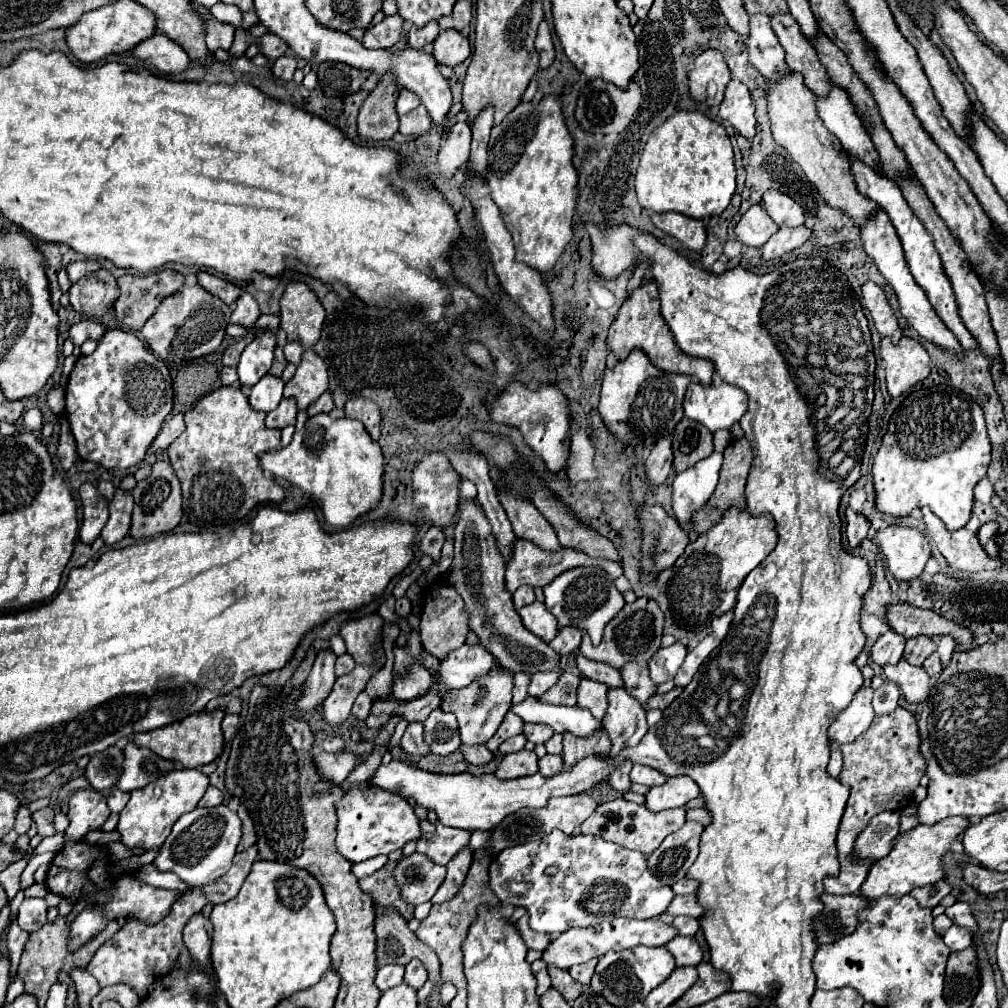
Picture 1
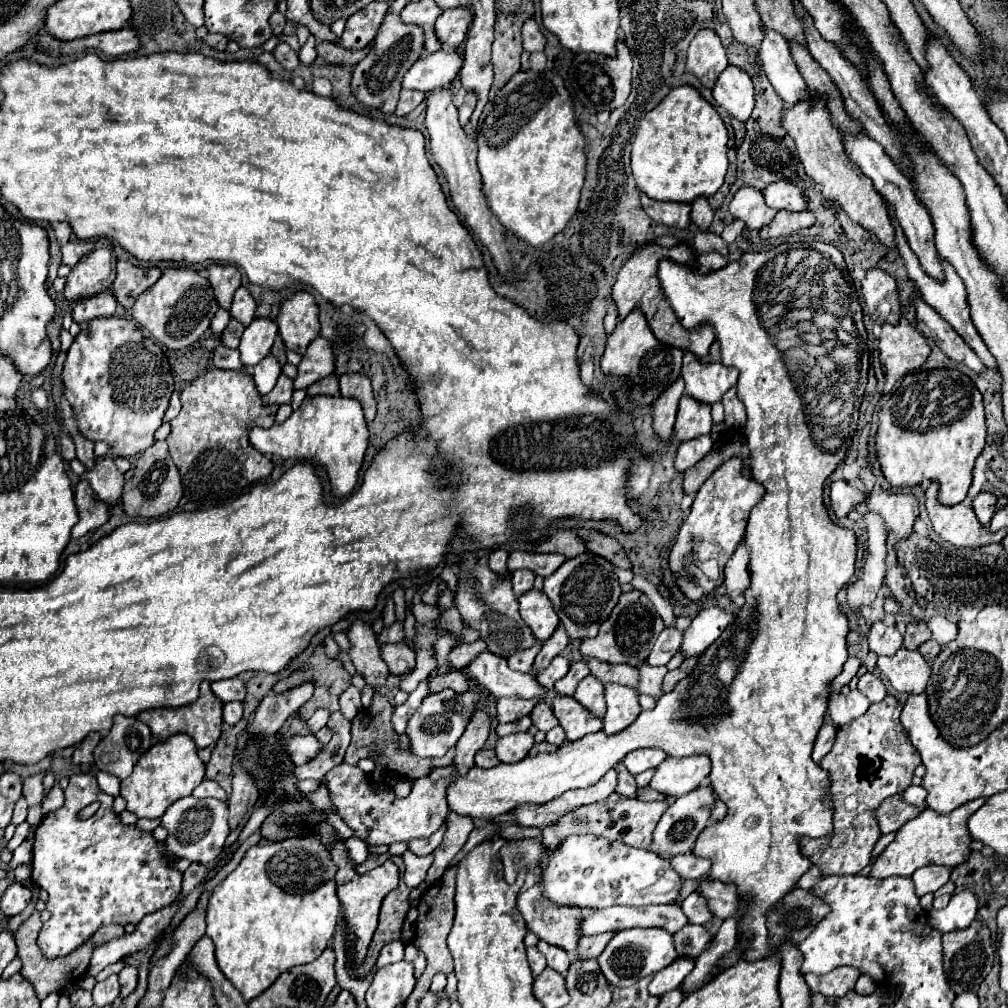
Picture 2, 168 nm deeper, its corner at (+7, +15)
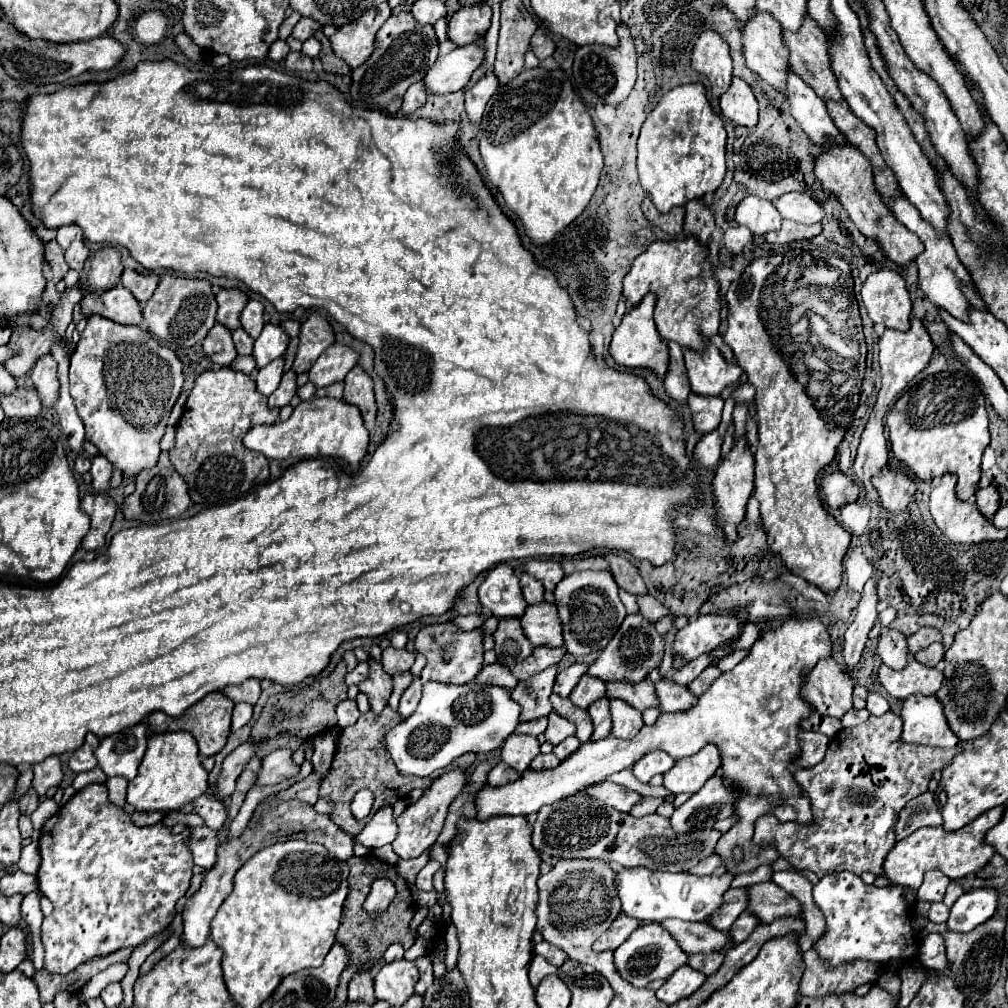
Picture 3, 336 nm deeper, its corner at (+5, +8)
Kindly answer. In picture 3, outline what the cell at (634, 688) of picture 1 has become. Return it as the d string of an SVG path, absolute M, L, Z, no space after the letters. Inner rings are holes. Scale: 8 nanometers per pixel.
M660 679L654 685L656 685L656 693L658 693L658 699L660 699L662 711L670 711L670 713L688 711L698 701L698 697L692 695L688 687L672 683L668 679Z

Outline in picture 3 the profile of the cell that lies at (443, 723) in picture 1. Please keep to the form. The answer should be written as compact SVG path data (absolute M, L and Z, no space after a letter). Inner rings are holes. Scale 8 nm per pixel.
M430 681L412 717L384 735L386 751L402 775L428 777L448 767L464 753L488 753L500 749L520 723L520 707L506 687L496 685L446 685Z

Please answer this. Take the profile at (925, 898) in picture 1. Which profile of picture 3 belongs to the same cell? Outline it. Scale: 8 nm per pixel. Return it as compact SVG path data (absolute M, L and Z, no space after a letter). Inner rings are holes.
M928 871L924 875L922 887L916 891L918 893L918 901L930 901L930 903L942 901L948 883L950 883L950 879L942 871Z

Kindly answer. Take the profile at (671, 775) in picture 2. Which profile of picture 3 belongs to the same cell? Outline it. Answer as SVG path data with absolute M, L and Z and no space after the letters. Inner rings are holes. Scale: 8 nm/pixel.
M710 743L700 753L678 761L664 775L664 787L674 795L696 793L718 771L720 765L722 765L722 759L720 759L718 747Z

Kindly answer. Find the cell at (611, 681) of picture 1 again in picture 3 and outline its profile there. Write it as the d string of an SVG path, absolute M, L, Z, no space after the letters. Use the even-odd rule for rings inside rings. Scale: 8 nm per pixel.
M644 681L638 685L630 685L630 683L606 683L610 695L608 697L618 697L622 701L626 701L628 705L632 705L636 711L646 711L648 707L658 707L660 709L660 701L654 689L652 681Z

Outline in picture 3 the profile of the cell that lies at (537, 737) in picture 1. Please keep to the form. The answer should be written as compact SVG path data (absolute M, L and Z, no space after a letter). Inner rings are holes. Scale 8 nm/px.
M550 713L548 715L548 729L546 729L546 739L552 743L552 745L558 745L558 743L562 743L566 737L570 737L570 735L574 735L576 733L576 727L574 727L574 723L570 723L568 719L564 719L564 717L558 717L558 713Z

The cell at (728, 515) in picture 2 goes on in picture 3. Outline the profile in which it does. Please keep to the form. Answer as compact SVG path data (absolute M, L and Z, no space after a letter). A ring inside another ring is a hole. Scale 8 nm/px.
M740 437L740 439L734 441L732 451L718 465L716 477L714 477L714 493L716 493L716 501L718 501L718 517L720 517L720 525L726 525L726 537L730 541L736 539L736 525L746 515L746 503L748 503L748 497L750 497L752 489L754 489L754 457L748 451L746 439Z

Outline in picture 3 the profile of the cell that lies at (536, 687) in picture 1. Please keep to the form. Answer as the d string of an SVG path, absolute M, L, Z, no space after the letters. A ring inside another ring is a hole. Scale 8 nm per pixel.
M574 663L568 669L564 669L562 673L558 673L556 683L554 683L554 693L568 697L572 693L572 689L578 685L578 681L582 679L582 675L588 673L588 665L586 663Z

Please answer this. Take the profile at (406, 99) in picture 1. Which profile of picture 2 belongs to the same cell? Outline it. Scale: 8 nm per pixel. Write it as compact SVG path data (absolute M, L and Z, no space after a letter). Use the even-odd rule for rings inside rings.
M434 52L426 54L414 62L402 80L404 90L422 90L428 92L438 86L450 84L450 80L462 68L462 56L458 52Z

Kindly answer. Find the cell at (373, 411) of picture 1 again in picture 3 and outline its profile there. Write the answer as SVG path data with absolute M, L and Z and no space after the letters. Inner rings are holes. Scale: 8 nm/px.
M356 365L344 379L344 401L360 409L366 425L372 425L376 419L376 403L372 387L374 387L372 379L360 365Z

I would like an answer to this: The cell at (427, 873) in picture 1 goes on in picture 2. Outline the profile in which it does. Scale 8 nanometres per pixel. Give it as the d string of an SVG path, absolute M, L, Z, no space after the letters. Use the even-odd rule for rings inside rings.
M406 850L402 854L402 860L404 860L404 866L406 866L404 882L406 882L408 888L416 888L416 886L420 886L426 880L426 872L432 866L434 856L432 854L428 854L428 856L416 856L414 852Z

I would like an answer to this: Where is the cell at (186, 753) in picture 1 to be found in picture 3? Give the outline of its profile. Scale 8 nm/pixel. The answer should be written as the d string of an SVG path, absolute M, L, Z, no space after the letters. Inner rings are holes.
M222 691L210 693L206 695L202 701L198 701L196 705L192 705L190 709L186 709L186 713L182 713L180 717L170 717L162 711L154 711L148 717L148 727L152 733L166 733L166 731L190 731L200 745L200 755L202 757L212 757L216 755L228 741L230 735L230 717L232 717L232 709L234 709L234 701L228 699Z

